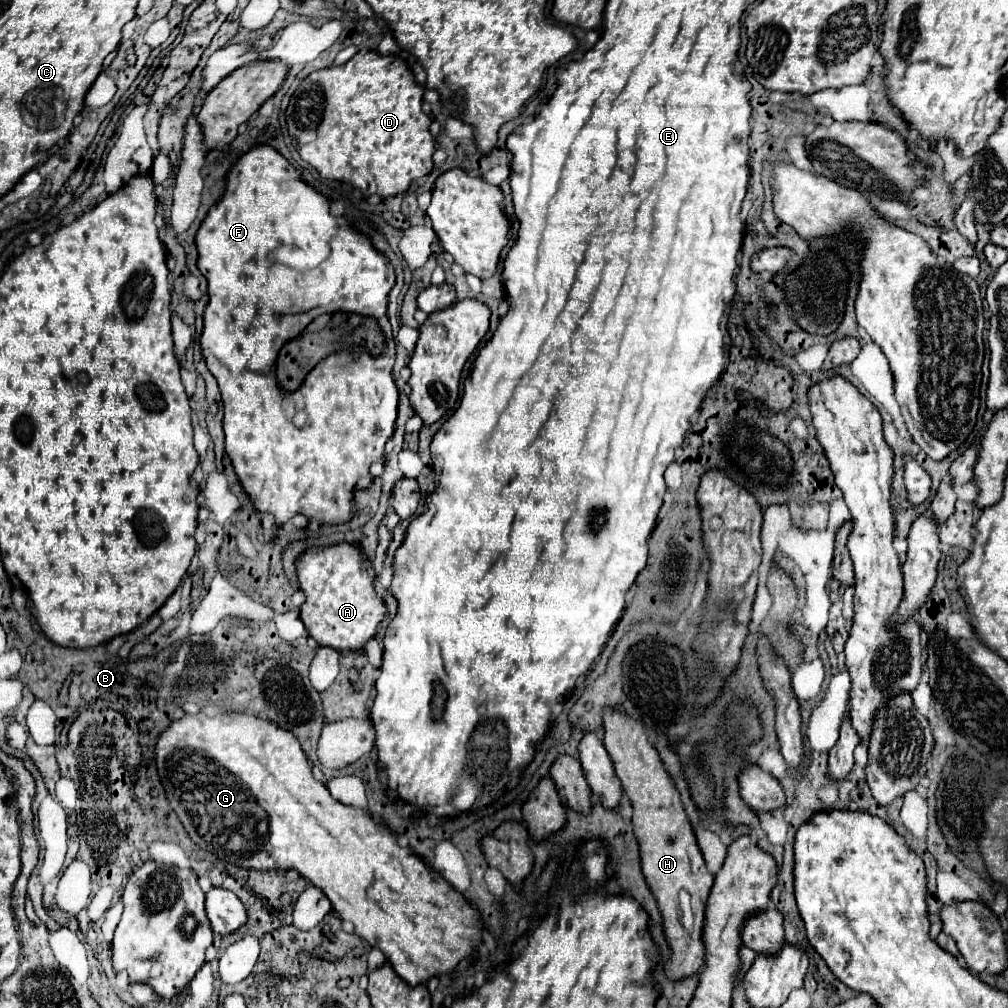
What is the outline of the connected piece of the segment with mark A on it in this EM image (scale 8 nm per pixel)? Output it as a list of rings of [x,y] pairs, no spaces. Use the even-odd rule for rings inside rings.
[[[336,544],[310,548],[298,558],[296,572],[300,578],[300,590],[306,594],[306,602],[300,608],[300,618],[308,634],[320,646],[328,646],[338,652],[360,650],[376,634],[378,624],[388,614],[388,608],[374,590],[374,580],[358,546]]]

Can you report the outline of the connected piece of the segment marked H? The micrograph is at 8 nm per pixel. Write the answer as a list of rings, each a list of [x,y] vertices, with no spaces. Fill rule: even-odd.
[[[608,708],[604,712],[604,746],[614,762],[616,776],[620,778],[622,788],[632,802],[634,808],[632,824],[634,824],[634,836],[640,846],[642,872],[662,912],[662,928],[666,942],[670,946],[670,958],[664,962],[664,974],[672,982],[690,978],[704,964],[704,944],[702,944],[704,910],[714,876],[708,872],[702,852],[696,844],[696,836],[684,812],[680,792],[676,790],[674,782],[662,768],[660,756],[652,746],[652,742],[648,740],[644,726],[638,720]],[[680,890],[686,890],[692,896],[692,910],[694,910],[692,930],[686,930],[680,924],[680,916],[682,916],[678,906]]]

